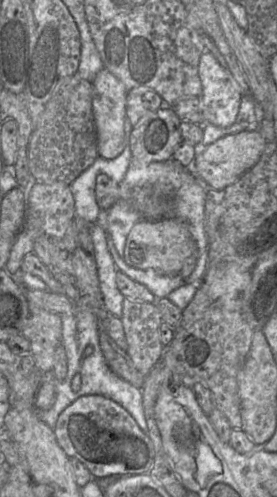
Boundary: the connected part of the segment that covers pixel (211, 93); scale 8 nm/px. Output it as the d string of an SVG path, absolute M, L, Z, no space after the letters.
M208 51L200 56L198 74L202 84L199 99L204 123L221 128L231 126L242 99L239 83Z

